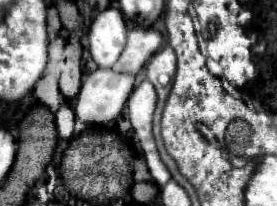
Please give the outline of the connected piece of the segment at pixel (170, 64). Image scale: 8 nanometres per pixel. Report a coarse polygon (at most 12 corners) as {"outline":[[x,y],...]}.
{"outline":[[163,46],[147,62],[147,80],[159,96],[153,132],[161,138],[161,112],[177,72],[175,50]]}

